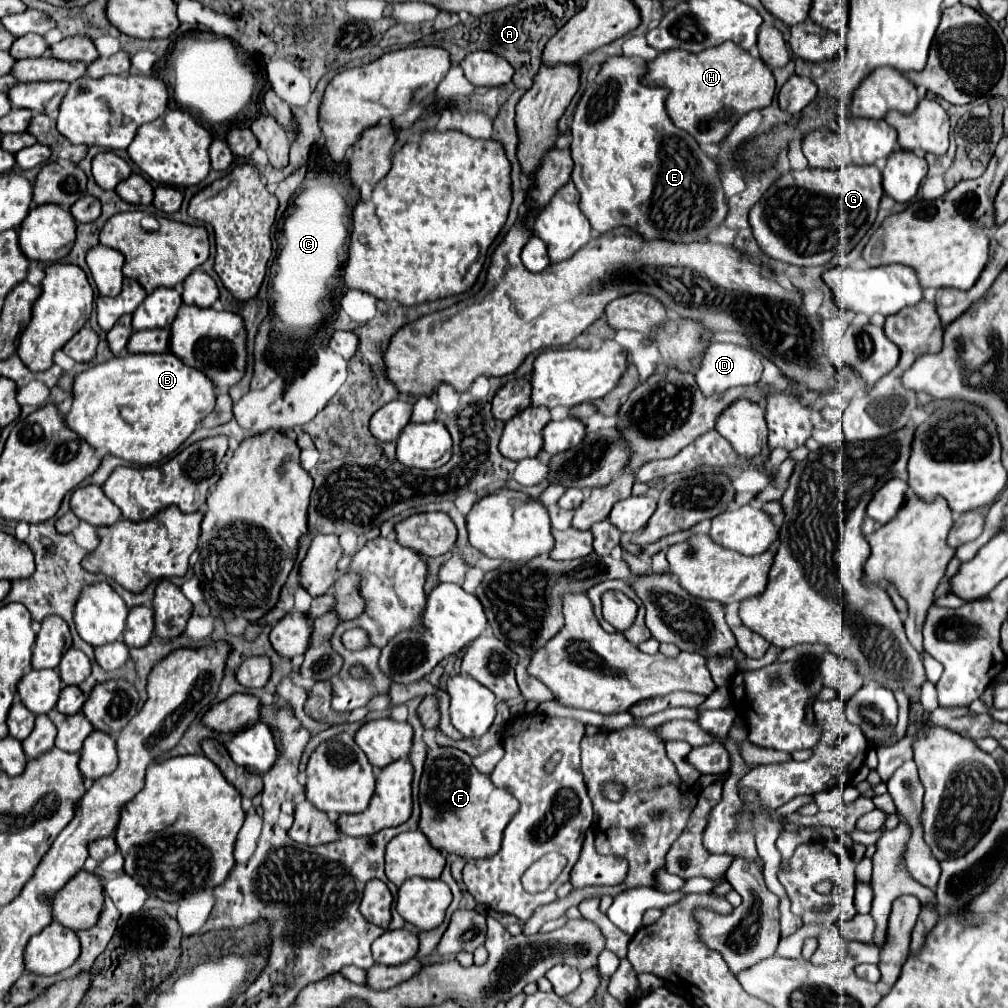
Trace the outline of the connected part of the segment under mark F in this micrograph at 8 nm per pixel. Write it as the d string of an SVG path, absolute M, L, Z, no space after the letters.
M440 746L428 750L420 780L418 828L436 850L464 860L494 856L494 852L500 850L502 832L518 808L518 800L504 788L494 786L490 776L478 772L466 752Z

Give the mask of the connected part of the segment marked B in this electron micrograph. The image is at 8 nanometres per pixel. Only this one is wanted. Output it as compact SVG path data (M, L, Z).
M172 352L164 354L128 354L126 358L112 358L98 364L74 380L74 402L66 414L66 424L78 432L98 454L114 454L132 464L150 466L168 458L180 444L196 430L196 426L214 410L216 386L204 372L188 368Z

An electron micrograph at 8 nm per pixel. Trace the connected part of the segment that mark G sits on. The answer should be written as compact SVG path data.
M876 166L790 170L752 206L750 226L766 256L794 266L822 266L842 246L852 242L854 248L862 240L876 220L882 194L882 176Z

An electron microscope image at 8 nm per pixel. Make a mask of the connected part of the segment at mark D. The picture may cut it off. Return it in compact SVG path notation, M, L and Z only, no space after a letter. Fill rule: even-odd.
M714 342L702 358L696 382L704 396L712 396L734 386L756 384L760 376L762 362L754 352L730 342Z

